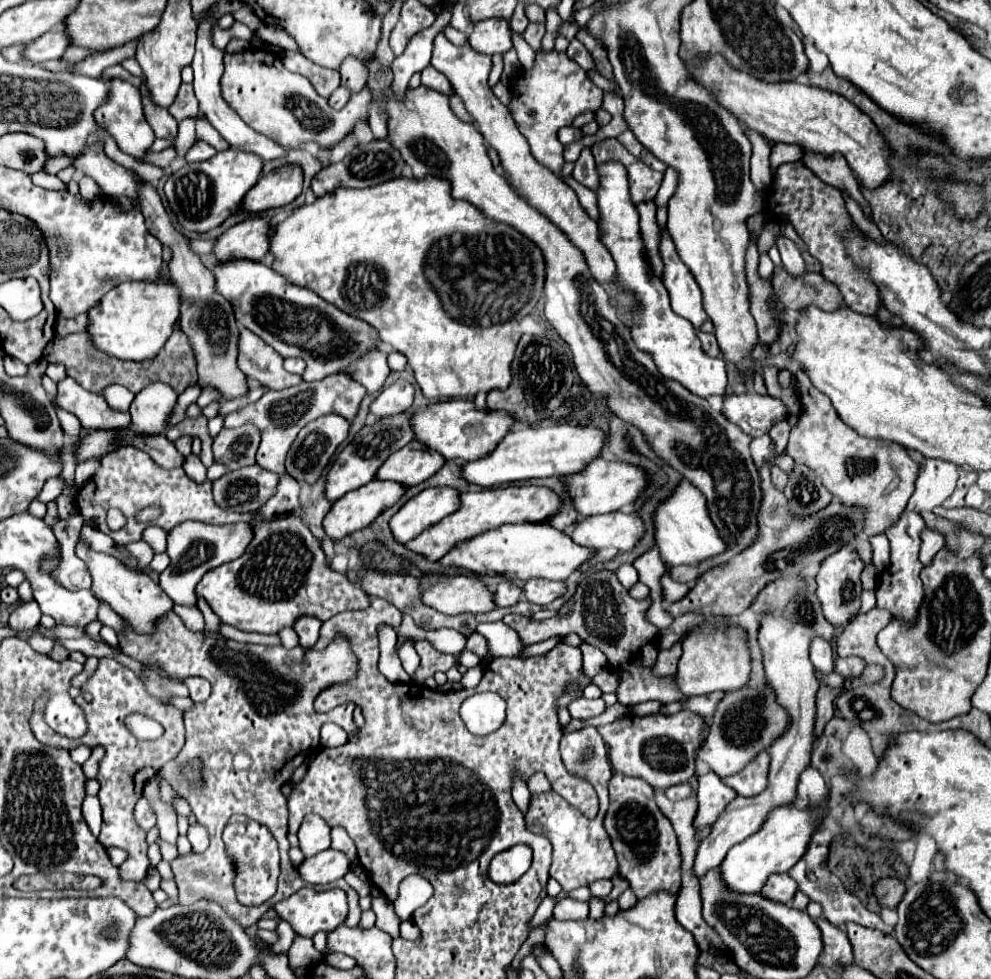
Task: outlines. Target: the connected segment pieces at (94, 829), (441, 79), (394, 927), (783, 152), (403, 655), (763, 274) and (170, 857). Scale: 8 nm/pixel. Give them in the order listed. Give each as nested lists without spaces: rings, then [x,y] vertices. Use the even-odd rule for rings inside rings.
[[[86,796],[82,803],[82,815],[92,834],[97,838],[102,826],[102,808],[97,796]]]
[[[426,66],[422,70],[422,84],[428,86],[428,88],[432,88],[432,90],[438,90],[438,92],[442,92],[446,96],[454,94],[454,88],[448,82],[448,78],[442,72],[438,72],[434,66]]]
[[[384,896],[372,898],[372,910],[376,912],[376,928],[388,932],[392,938],[400,936],[400,918],[394,912],[394,906]]]
[[[778,142],[774,148],[772,148],[772,154],[770,154],[770,170],[772,170],[772,176],[776,174],[776,168],[784,162],[794,162],[794,160],[800,160],[802,158],[802,148],[800,146],[794,146],[794,144],[782,144]]]
[[[404,640],[402,646],[398,648],[398,658],[402,662],[402,668],[412,676],[418,668],[418,654],[414,650],[414,644],[410,640]]]
[[[762,252],[762,254],[760,254],[760,266],[758,266],[758,274],[760,274],[760,278],[768,280],[772,272],[774,272],[774,264],[772,264],[772,260],[770,260],[768,252]]]
[[[160,837],[157,838],[156,842],[160,846],[160,851],[162,855],[162,859],[171,863],[178,856],[178,851],[175,846],[172,846],[161,840]]]

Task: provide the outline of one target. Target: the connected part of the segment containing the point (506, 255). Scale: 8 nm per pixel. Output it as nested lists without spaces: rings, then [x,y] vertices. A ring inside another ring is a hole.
[[[402,176],[372,188],[364,188],[364,190],[338,188],[322,198],[316,198],[316,202],[310,206],[296,208],[290,218],[286,218],[274,228],[270,242],[272,242],[270,252],[274,256],[272,270],[282,274],[292,284],[312,290],[322,300],[338,306],[352,318],[364,320],[366,324],[374,326],[384,344],[390,344],[394,350],[402,352],[408,358],[408,364],[414,370],[414,378],[426,398],[474,398],[478,392],[490,392],[492,388],[504,390],[510,384],[510,364],[514,358],[516,344],[520,340],[518,324],[526,314],[534,310],[534,306],[542,298],[546,262],[540,256],[540,248],[532,240],[522,236],[518,230],[514,230],[512,226],[488,220],[482,214],[482,210],[478,210],[466,200],[454,200],[450,194],[450,182],[446,182],[444,178],[424,176],[414,180],[414,178]]]

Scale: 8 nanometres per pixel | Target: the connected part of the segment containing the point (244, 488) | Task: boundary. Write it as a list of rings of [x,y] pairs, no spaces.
[[[258,464],[234,470],[214,482],[214,500],[224,510],[234,510],[240,514],[254,512],[276,494],[278,480],[278,474],[262,470]]]

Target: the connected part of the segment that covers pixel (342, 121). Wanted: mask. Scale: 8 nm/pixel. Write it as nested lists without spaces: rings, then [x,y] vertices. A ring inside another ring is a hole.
[[[250,48],[236,54],[224,54],[224,74],[220,78],[222,98],[228,106],[256,132],[272,138],[280,146],[298,148],[302,142],[318,142],[320,146],[332,148],[344,140],[356,122],[368,116],[370,90],[350,96],[348,104],[336,112],[328,106],[326,98],[316,94],[302,74],[286,70],[276,52]]]

